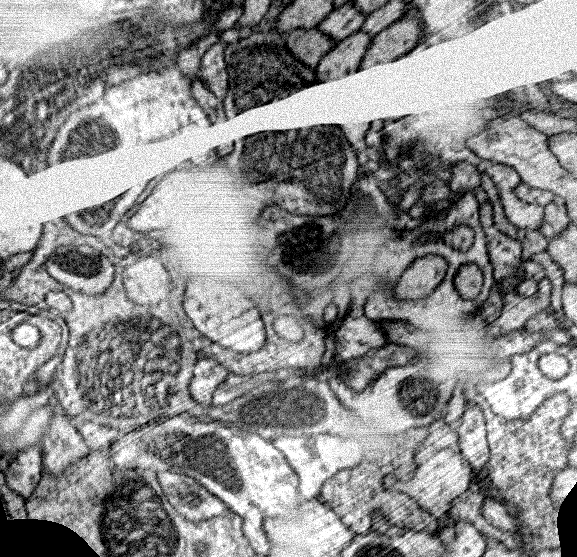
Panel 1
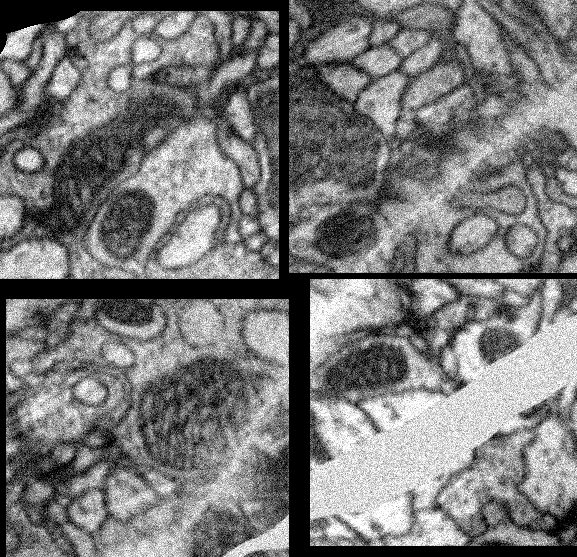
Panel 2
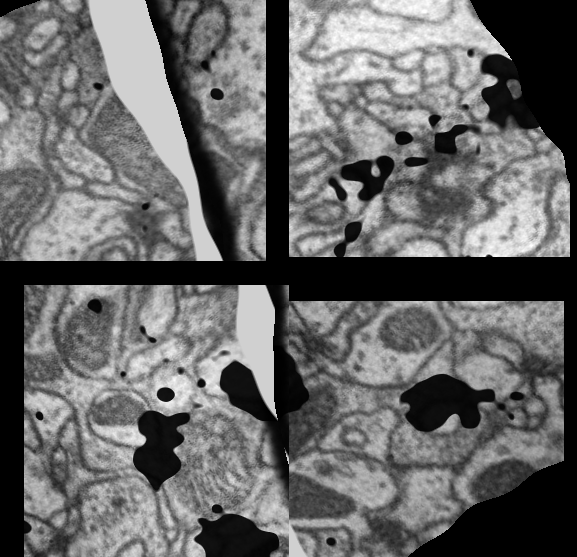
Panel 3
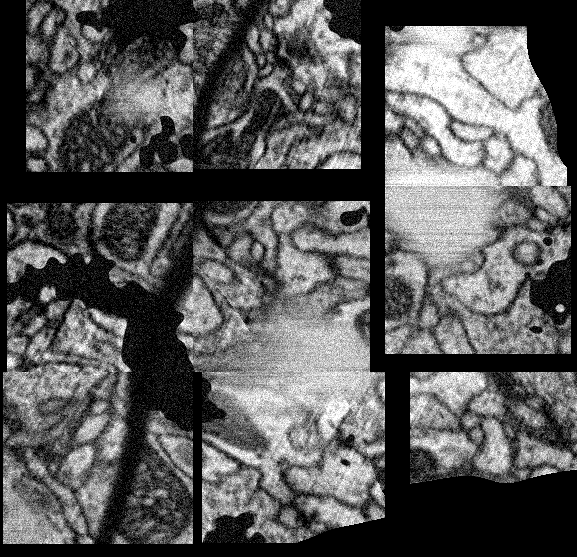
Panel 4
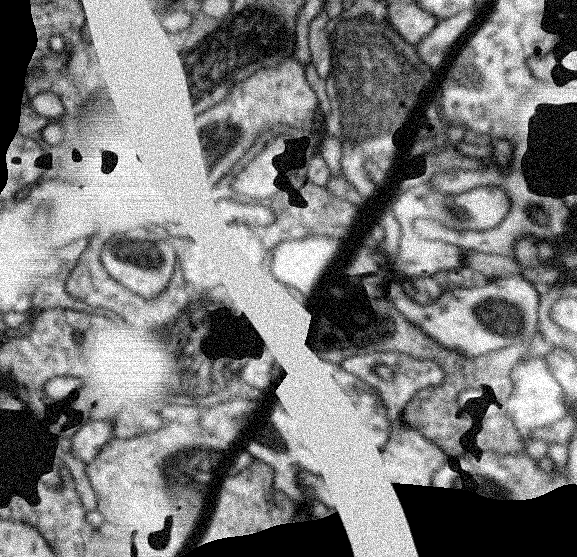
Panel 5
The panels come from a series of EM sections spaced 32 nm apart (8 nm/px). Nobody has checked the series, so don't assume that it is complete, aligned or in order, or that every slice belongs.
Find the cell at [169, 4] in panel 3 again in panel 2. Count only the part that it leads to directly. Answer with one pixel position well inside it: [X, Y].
[409, 41]

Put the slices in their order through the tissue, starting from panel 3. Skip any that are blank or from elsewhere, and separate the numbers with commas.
3, 5, 4, 1, 2

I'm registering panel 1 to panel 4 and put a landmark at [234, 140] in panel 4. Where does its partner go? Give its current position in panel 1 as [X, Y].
[325, 232]

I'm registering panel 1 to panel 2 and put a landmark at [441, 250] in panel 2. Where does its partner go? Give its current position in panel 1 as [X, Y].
[391, 293]

